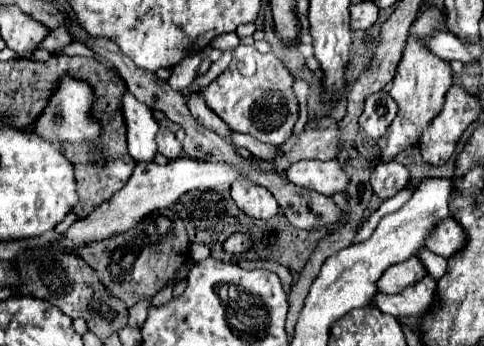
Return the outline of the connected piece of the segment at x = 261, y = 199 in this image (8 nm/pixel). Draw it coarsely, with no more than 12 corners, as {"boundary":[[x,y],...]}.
{"boundary":[[235,181],[231,197],[253,219],[279,211],[275,197],[251,181]]}

